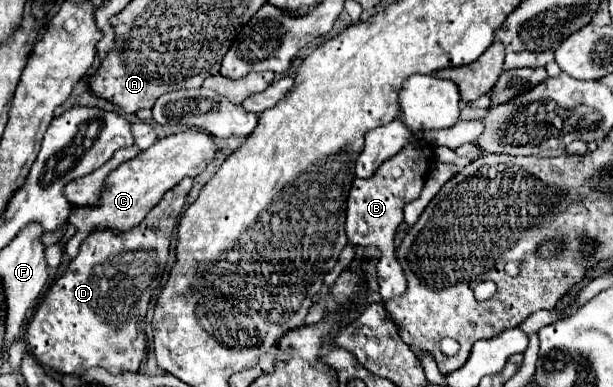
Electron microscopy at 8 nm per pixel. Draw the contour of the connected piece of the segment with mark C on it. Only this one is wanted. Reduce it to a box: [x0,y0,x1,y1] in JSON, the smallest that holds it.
[65,130,215,258]

